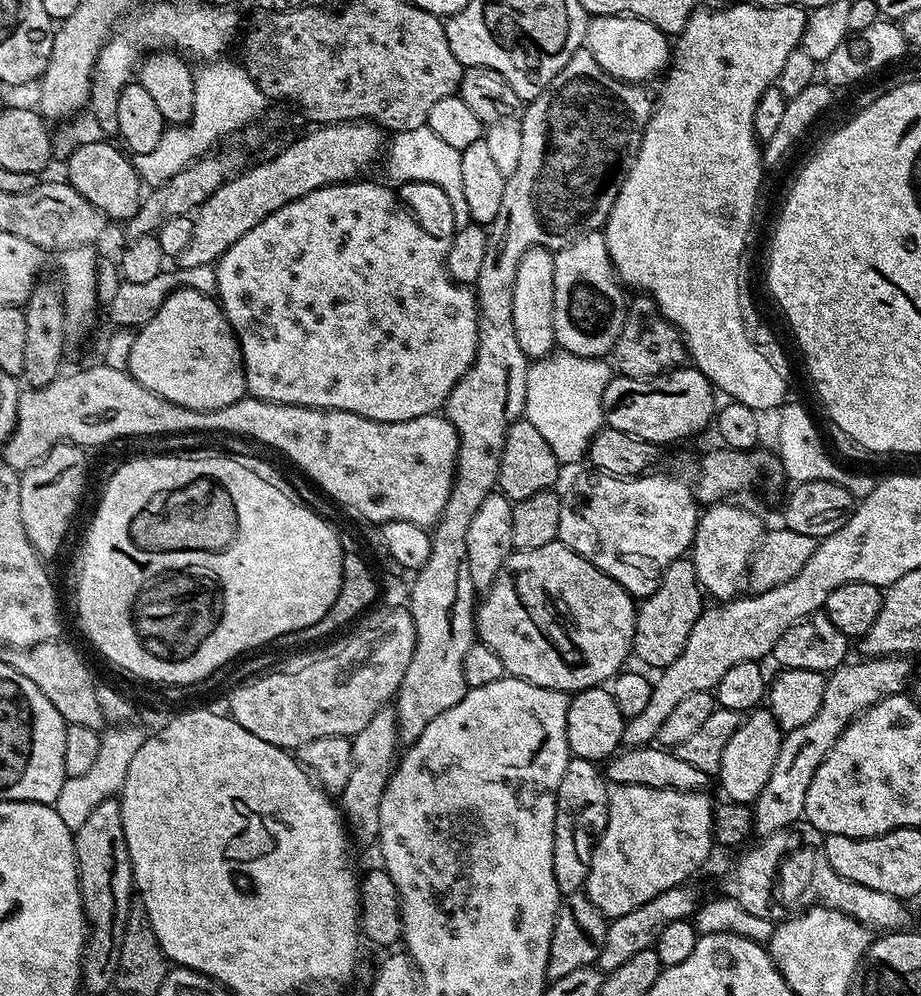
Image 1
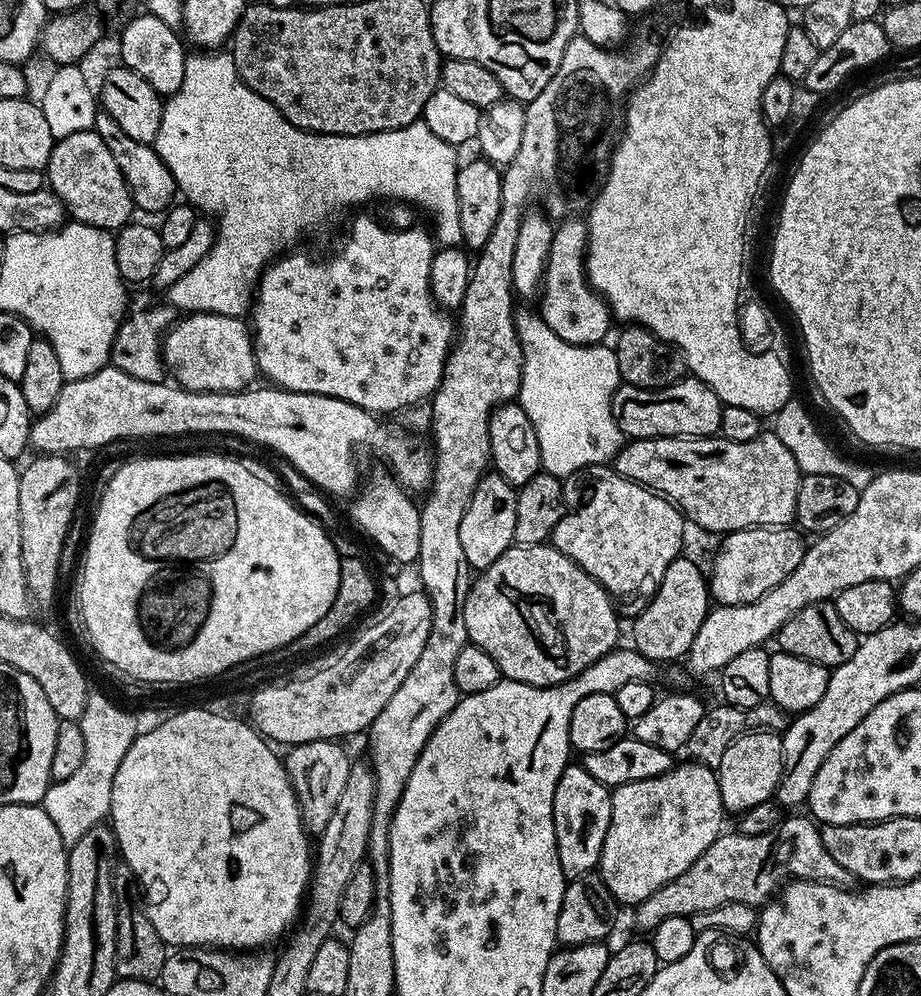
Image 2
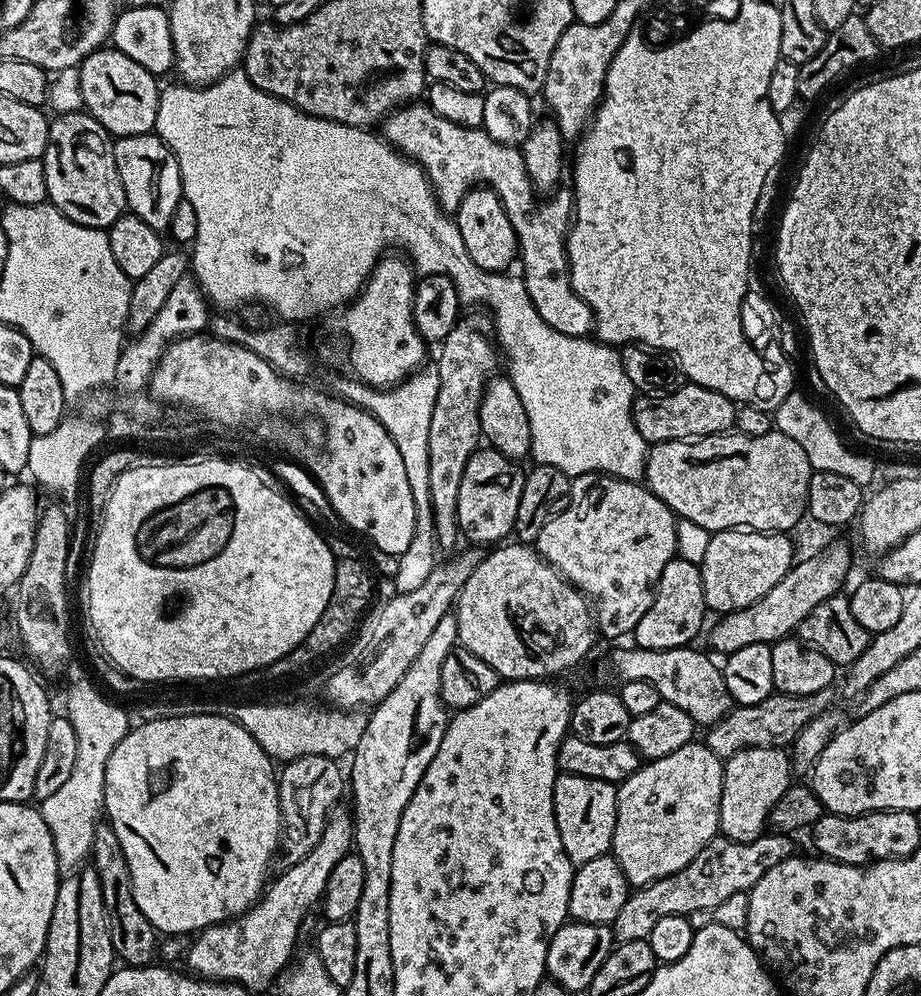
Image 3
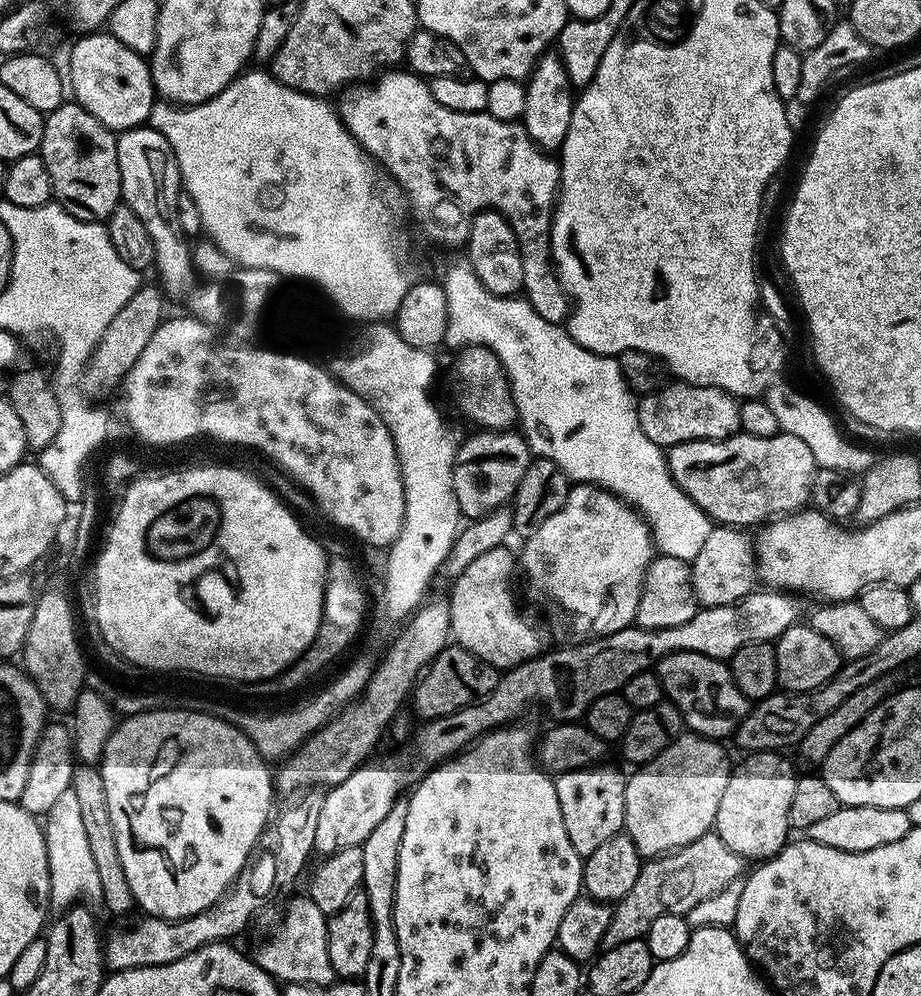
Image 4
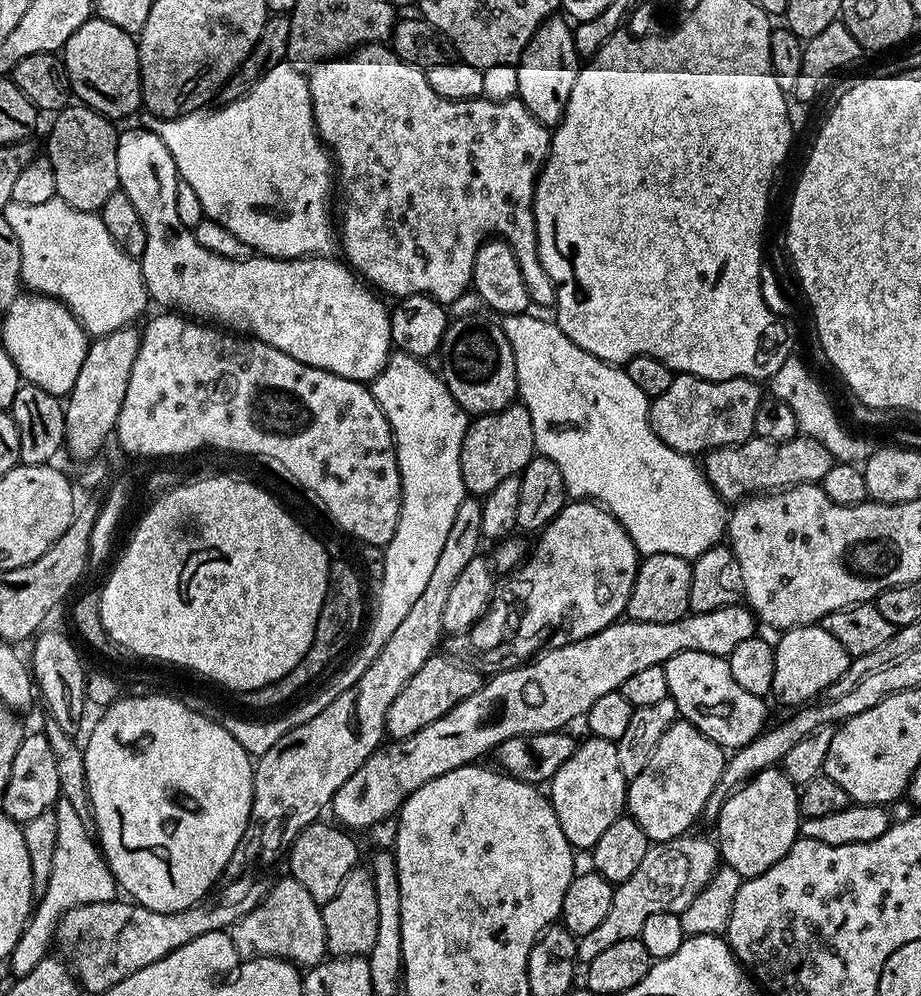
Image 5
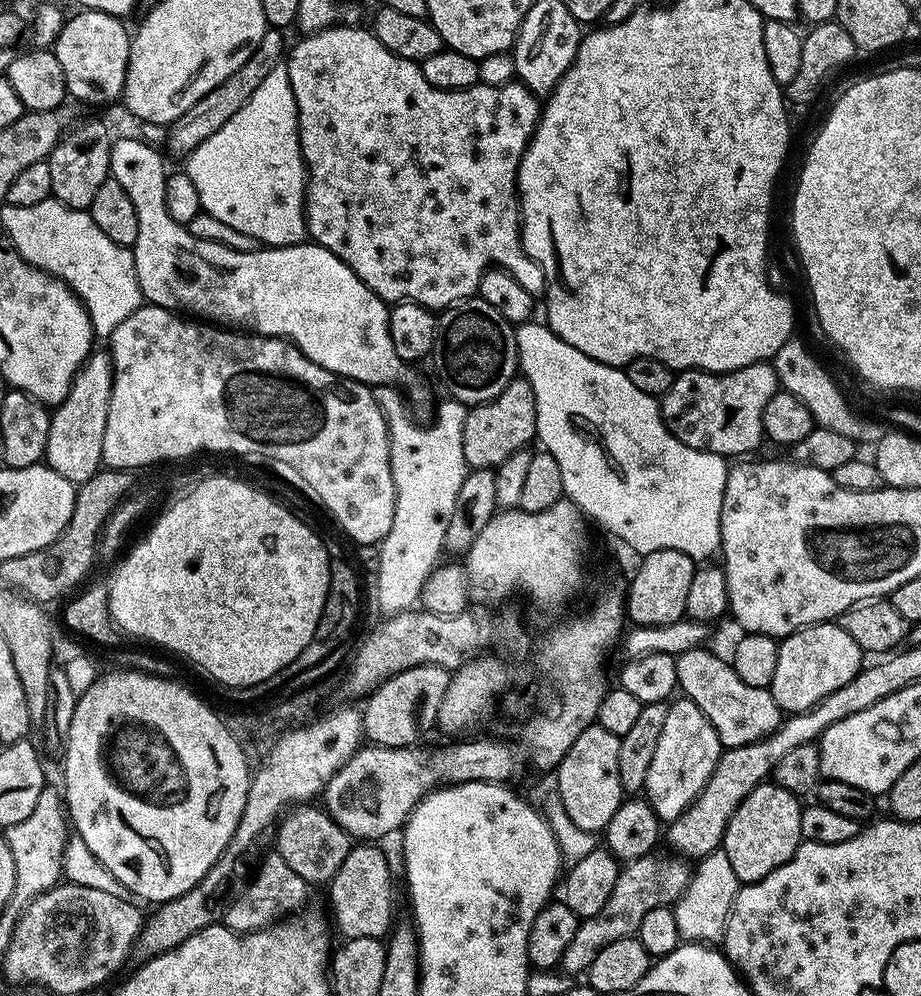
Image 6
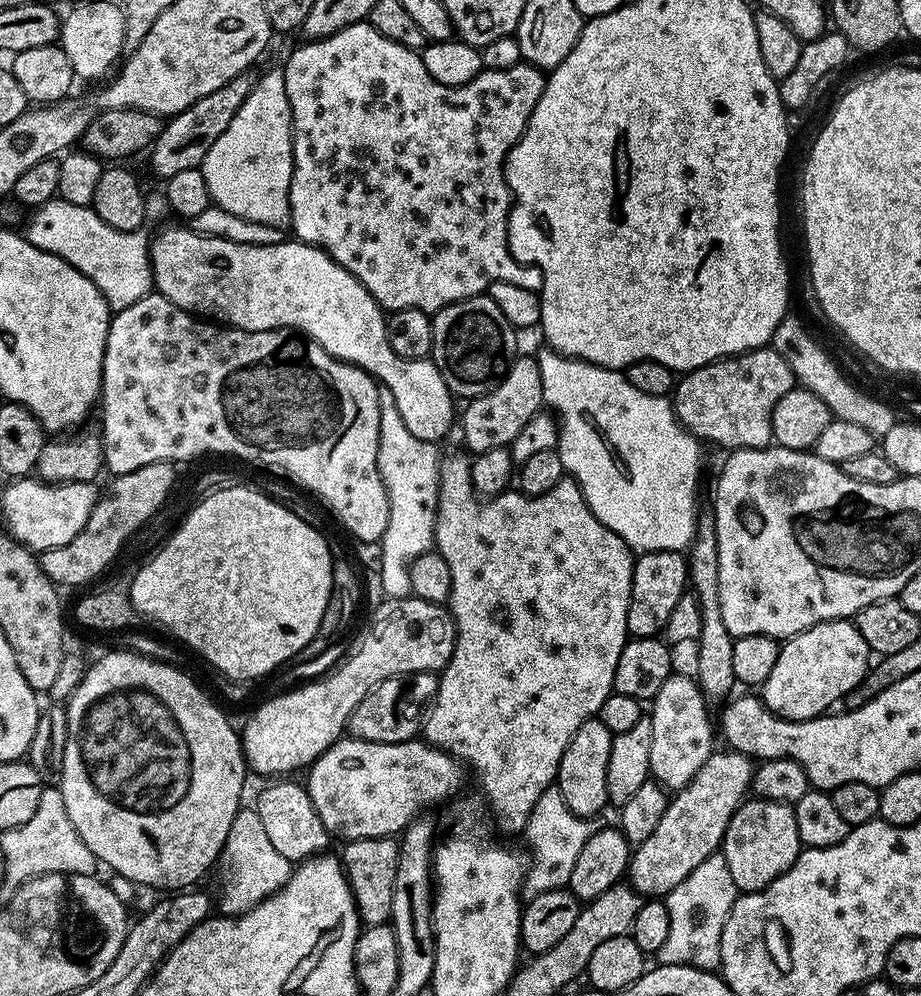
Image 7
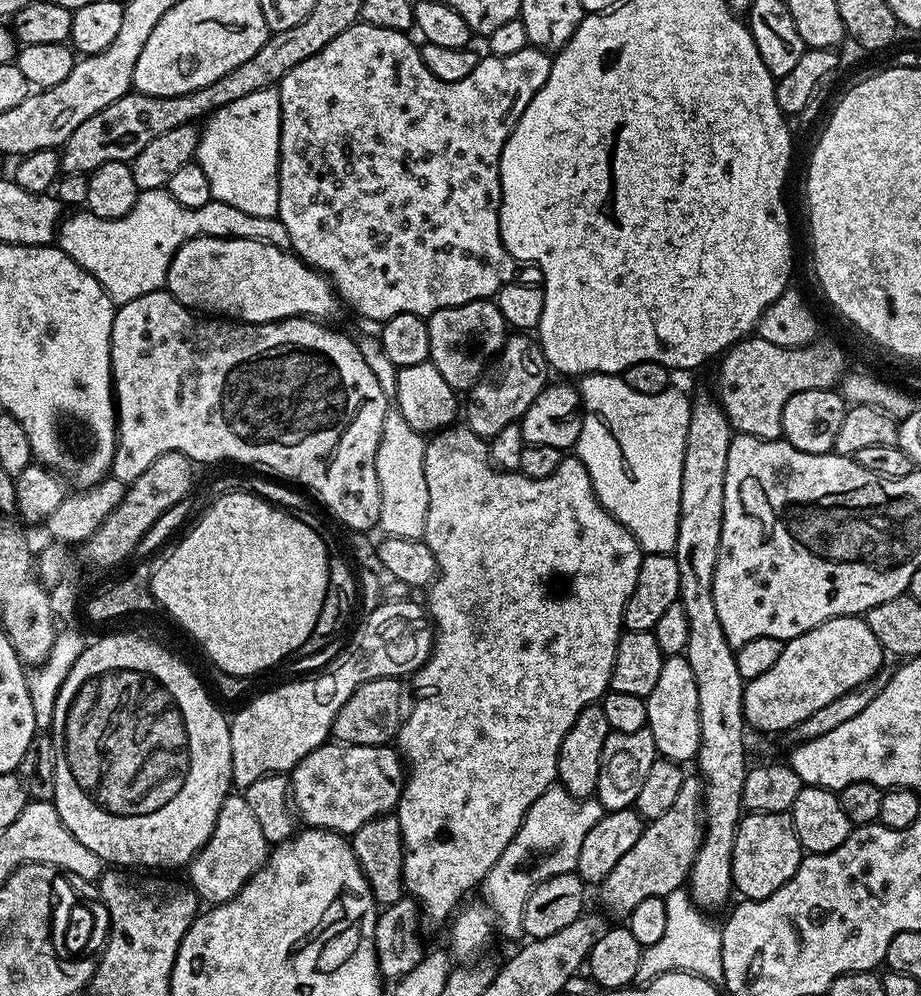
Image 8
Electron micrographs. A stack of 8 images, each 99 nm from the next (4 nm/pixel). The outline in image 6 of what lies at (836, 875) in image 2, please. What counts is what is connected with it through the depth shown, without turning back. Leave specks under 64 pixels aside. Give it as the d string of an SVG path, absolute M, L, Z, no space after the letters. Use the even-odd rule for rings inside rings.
M672 859L676 860L664 860L661 864L632 862L619 869L606 906L598 915L581 921L573 941L566 948L561 960L563 971L566 970L570 974L580 973L580 975L585 973L593 964L599 950L604 949L610 942L635 935L640 929L643 918L650 910L675 905L676 899L686 890L690 879L690 868L684 865L687 863L683 859Z

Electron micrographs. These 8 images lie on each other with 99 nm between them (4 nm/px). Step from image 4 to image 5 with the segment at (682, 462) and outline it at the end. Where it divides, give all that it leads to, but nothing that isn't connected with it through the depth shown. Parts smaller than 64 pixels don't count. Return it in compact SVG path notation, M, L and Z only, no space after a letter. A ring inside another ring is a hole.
M801 434L781 444L749 438L728 448L714 448L703 457L702 467L704 477L714 486L721 500L739 502L749 494L767 494L773 490L791 488L793 484L817 483L826 470L830 470L833 462L830 450L826 450L822 442Z

